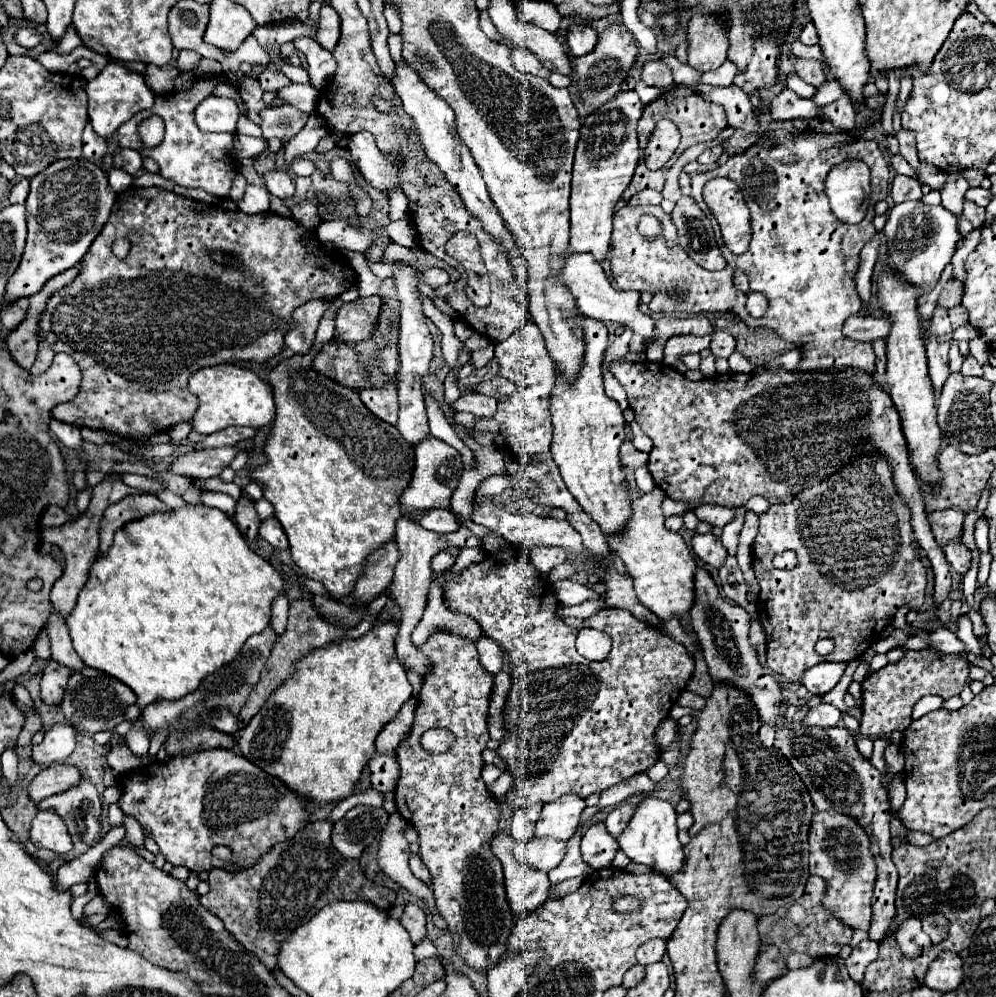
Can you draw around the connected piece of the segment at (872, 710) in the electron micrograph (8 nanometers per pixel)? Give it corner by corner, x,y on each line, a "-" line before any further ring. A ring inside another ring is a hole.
907,651
901,661
889,663
861,683
863,723
859,733
865,737
883,737
893,731
905,731
911,723
911,709
921,697
939,695
941,699
949,699
959,695
969,681
969,661
965,657
935,651

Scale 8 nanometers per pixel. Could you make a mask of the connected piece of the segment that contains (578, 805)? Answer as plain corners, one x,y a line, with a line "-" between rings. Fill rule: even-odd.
567,793
547,805
543,805
541,817
537,821
535,837
559,837
571,839
581,827
581,813
585,809
585,799
575,793

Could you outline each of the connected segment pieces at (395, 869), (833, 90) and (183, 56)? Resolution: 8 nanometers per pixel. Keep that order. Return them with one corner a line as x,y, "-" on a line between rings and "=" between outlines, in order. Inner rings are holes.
393,813
389,817
389,823
383,827
383,833
381,833
381,843
377,849
377,863
387,877
391,877
395,883
399,883
403,889
407,889
417,899
425,901
425,905
431,913
433,925
441,931
447,931
447,923
435,907
435,897
433,897
431,887
425,885
423,881
419,881
409,869
411,853
409,853
409,843
403,835
405,827
407,827
407,821
403,821
403,817
399,813
=
821,57
819,61
821,61
823,71
825,71
825,83
823,83
821,87
817,87
817,91
815,91
815,95
813,95
813,103
815,103
817,107
823,107
823,105
829,105
829,103
833,103
835,99
839,99
839,97
843,95
843,87
841,87
841,83
839,83
833,75
829,75
829,67
825,65
825,59
=
181,51
179,57
177,57
177,69
179,69
181,73
193,73
193,71
197,69
199,61
201,61
199,53
193,53
193,51

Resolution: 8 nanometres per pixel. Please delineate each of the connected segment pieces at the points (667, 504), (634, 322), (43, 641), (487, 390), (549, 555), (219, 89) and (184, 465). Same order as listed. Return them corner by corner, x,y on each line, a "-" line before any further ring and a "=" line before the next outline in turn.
665,497
665,501
663,501
663,515
665,515
665,517
685,515
687,511
691,511
689,503
685,503
685,501
673,501
673,499
=
567,253
567,263
561,273
561,281
571,289
577,299
577,305
585,317
599,321
617,321
623,327
631,327
633,333
651,337
655,329
655,321
639,311
639,293
637,291
617,291
611,287
611,279
605,275
601,265
589,257
589,253
=
45,627
37,635
37,641
33,643
33,651
35,651
35,655
39,659
49,661
49,657
51,657
51,641
49,641
49,635
47,635
47,629
=
495,377
495,379
491,379
491,381
485,381
485,383
477,385
475,391
481,391
481,393
485,393
485,395
491,395
491,397
495,397
497,401
505,401
505,399
515,391
515,383
511,383
511,381
503,379
503,377
=
533,547
531,549
531,563
535,565
541,577
547,577
555,565
567,559
571,559
571,555
559,547
=
219,83
217,87
215,87
213,94
220,97
228,97
233,99
238,105
241,113
244,114
244,101
239,92
233,89
232,85
228,83
=
217,447
217,449
201,449
189,455
179,457
171,471
185,477
217,477
231,461
237,457
239,447

